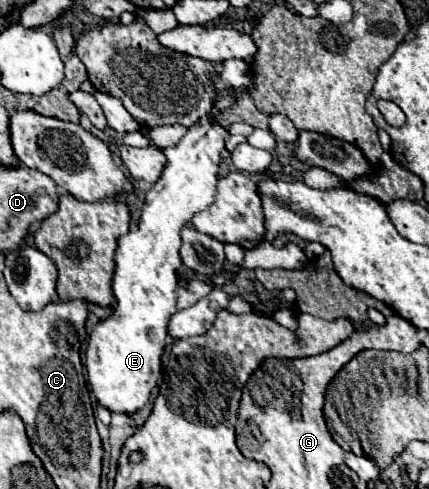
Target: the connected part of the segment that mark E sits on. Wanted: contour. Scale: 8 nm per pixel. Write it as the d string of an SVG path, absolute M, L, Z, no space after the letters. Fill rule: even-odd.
M226 59L216 65L216 75L210 77L216 97L212 111L202 115L178 145L160 149L166 157L162 177L146 193L138 229L118 239L114 255L116 269L112 279L112 293L116 305L112 315L102 319L90 333L84 353L84 367L88 383L98 403L110 411L136 413L142 409L156 387L160 377L160 357L166 345L166 325L176 313L176 271L180 269L180 231L192 219L194 213L210 207L216 195L218 165L222 161L228 129L222 123L212 123L228 107L236 103L236 93L248 93L254 89L254 65L244 59Z

